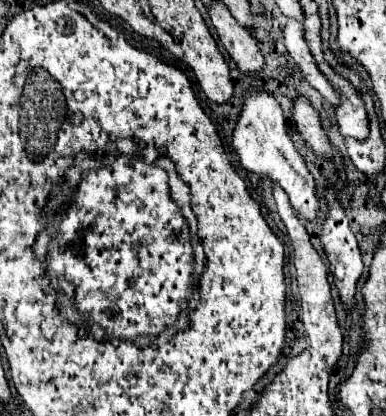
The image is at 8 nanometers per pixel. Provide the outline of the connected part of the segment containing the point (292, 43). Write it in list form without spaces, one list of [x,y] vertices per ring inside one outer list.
[[[287,20],[287,24],[283,26],[283,42],[285,48],[289,52],[289,56],[295,60],[295,64],[299,66],[299,70],[303,72],[305,80],[329,102],[329,104],[337,104],[337,92],[333,90],[333,86],[329,84],[329,80],[319,72],[307,42],[303,38],[303,26],[297,20]]]

